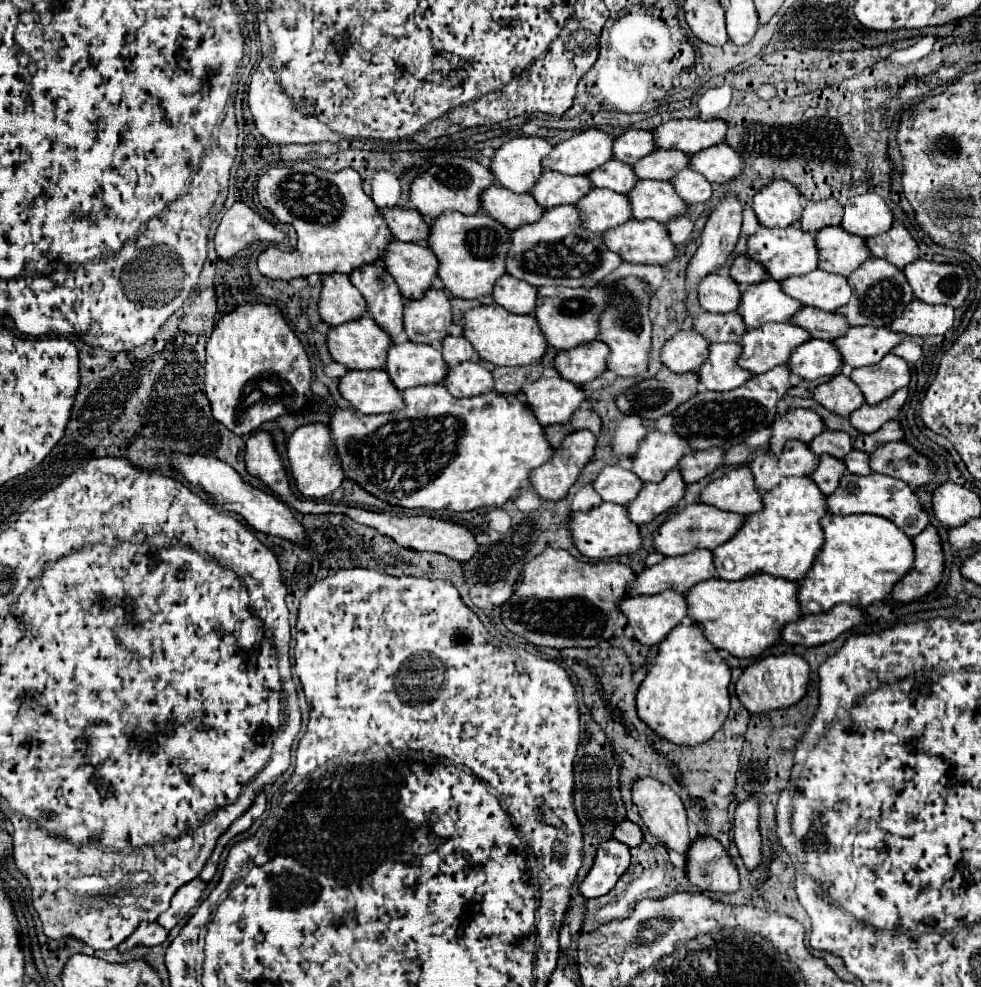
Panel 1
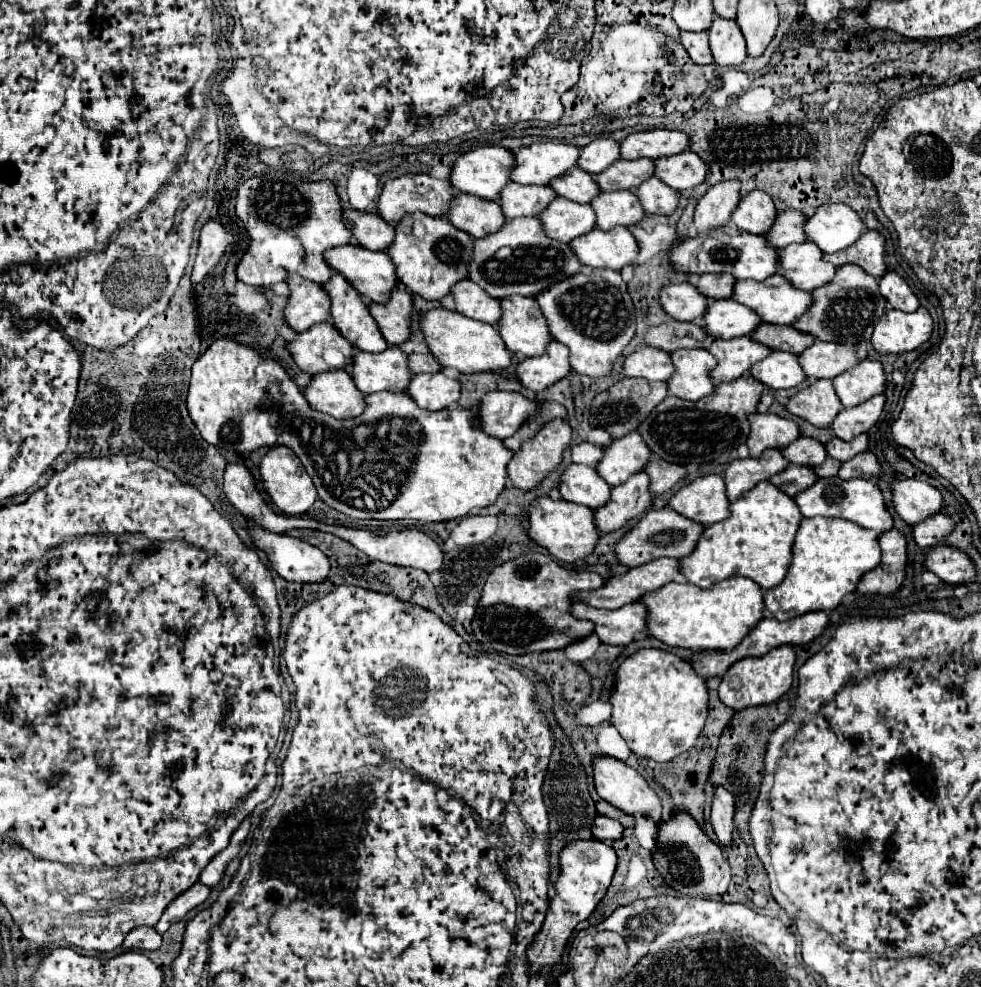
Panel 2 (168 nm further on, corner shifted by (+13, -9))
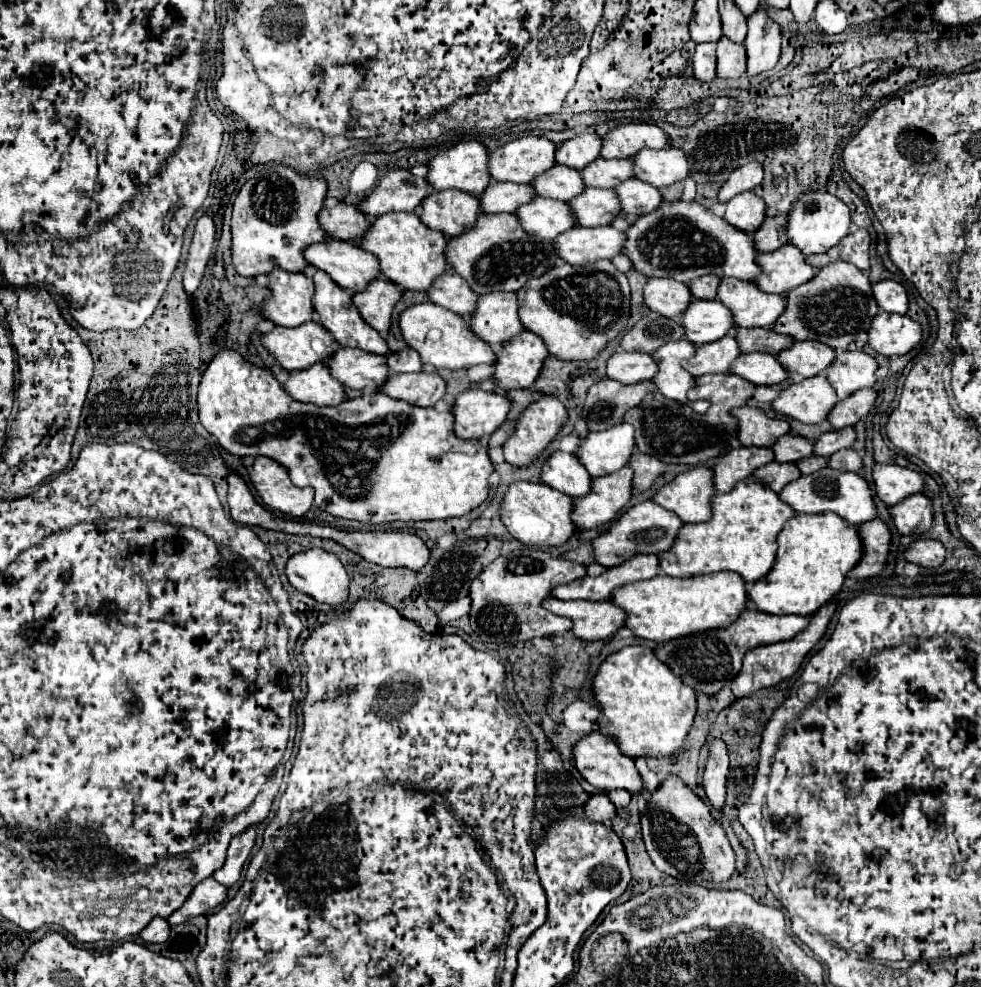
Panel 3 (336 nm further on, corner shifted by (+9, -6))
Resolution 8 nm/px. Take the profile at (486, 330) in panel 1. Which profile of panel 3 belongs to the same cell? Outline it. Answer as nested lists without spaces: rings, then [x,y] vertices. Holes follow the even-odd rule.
[[[422,302],[416,306],[410,306],[400,316],[400,330],[404,340],[410,348],[420,352],[422,362],[434,364],[436,368],[470,368],[476,364],[494,364],[494,350],[488,342],[482,342],[482,338],[476,338],[476,334],[470,330],[470,324],[460,314],[454,314],[434,302]]]

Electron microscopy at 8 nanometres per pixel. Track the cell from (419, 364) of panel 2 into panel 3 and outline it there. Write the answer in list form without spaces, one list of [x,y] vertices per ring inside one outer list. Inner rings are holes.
[[[412,348],[392,352],[392,354],[388,356],[388,366],[390,366],[390,372],[394,372],[394,374],[420,372],[420,370],[422,370],[422,362],[420,362],[420,358],[418,358],[418,352],[412,350]]]

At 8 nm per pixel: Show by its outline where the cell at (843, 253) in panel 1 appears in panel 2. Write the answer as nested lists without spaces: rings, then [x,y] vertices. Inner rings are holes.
[[[810,241],[794,243],[786,249],[778,249],[776,275],[782,275],[796,289],[814,291],[832,281],[834,265],[822,261],[822,251],[816,245],[810,245]]]

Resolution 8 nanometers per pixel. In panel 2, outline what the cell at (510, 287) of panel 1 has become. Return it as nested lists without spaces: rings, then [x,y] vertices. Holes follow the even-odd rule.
[[[470,279],[458,281],[458,285],[452,287],[450,295],[454,297],[454,303],[456,303],[454,311],[470,319],[478,319],[492,325],[502,315],[498,309],[498,299],[490,297],[484,289],[478,289],[478,285],[474,285],[474,281]]]

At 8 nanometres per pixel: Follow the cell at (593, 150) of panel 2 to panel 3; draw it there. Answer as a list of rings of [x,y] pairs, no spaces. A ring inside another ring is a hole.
[[[584,132],[560,144],[556,152],[556,162],[576,170],[584,170],[590,162],[594,162],[600,156],[600,150],[602,150],[602,138],[594,132]]]

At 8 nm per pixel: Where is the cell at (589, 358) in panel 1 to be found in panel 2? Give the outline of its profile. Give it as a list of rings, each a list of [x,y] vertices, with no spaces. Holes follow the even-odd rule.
[[[550,341],[550,345],[546,345],[546,351],[542,355],[526,357],[516,367],[518,381],[534,393],[554,385],[556,381],[564,379],[568,373],[570,373],[568,351],[558,341]]]

